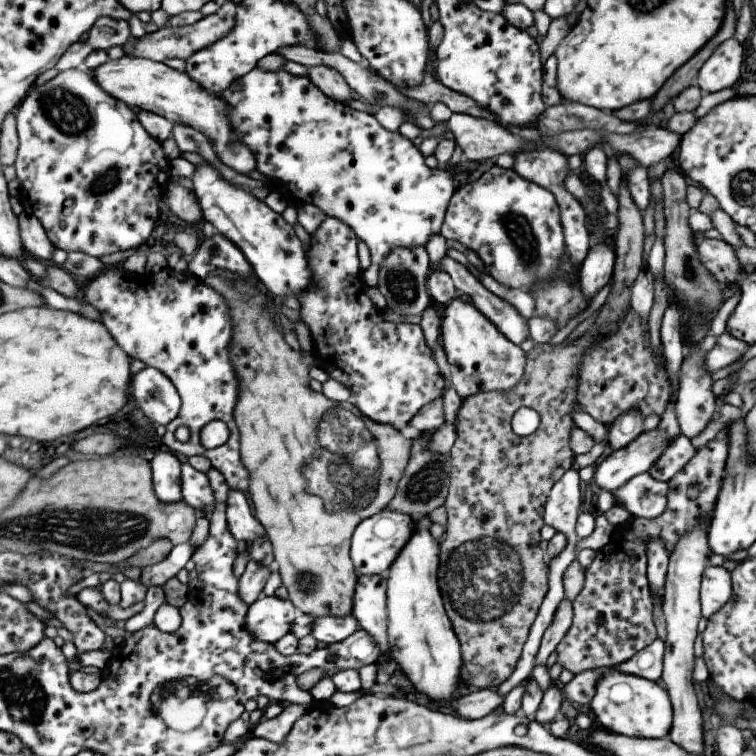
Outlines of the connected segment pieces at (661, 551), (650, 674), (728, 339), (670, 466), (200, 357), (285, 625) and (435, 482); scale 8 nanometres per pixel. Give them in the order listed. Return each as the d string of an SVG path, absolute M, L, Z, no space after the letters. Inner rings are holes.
M647 539L647 579L653 596L663 598L669 552L660 539Z
M657 638L652 644L636 652L632 658L611 668L615 668L624 674L656 682L663 673L664 655L665 642L661 638Z
M724 331L718 338L712 350L706 352L705 363L710 374L715 373L720 368L724 368L736 360L742 358L748 350L746 341L734 338L728 331Z
M680 434L671 440L671 444L648 473L656 480L667 483L688 464L696 453L697 449L694 448L690 439Z
M119 266L116 269L104 268L91 278L84 288L84 298L99 312L100 321L131 359L141 360L146 367L156 368L177 388L181 398L181 409L178 416L165 426L167 431L162 437L164 444L172 453L178 452L186 458L196 455L205 456L210 460L211 466L224 475L230 489L246 493L249 487L249 470L243 465L241 459L239 430L233 417L233 410L238 400L239 382L229 361L233 324L229 317L227 300L188 270L177 273L168 267L159 273L144 272L136 276L124 274ZM220 419L226 422L229 428L229 439L221 447L205 449L200 444L200 430L208 422ZM179 426L186 426L190 431L187 442L178 441L174 437L174 432Z
M272 595L265 598L260 598L253 602L248 609L245 616L245 625L247 631L255 638L262 642L275 644L277 640L280 640L286 633L291 631L292 623L298 610L292 604L292 601L288 598L286 600L278 598L276 595Z
M419 434L411 442L411 453L407 467L398 481L397 491L394 498L389 502L386 509L398 511L411 516L415 521L430 514L434 508L445 504L448 492L448 478L453 467L451 456L429 451L425 447L425 438L429 434Z

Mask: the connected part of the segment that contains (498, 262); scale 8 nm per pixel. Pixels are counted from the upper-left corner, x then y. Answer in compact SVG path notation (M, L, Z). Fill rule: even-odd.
M497 164L483 172L480 178L472 179L455 190L440 233L446 240L458 240L466 249L474 250L485 264L486 274L500 284L508 288L520 288L529 293L536 283L553 277L566 250L555 196L549 190L522 178L514 169L505 169Z

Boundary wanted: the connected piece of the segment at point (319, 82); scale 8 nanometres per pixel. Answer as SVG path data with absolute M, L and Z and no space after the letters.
M313 66L307 68L307 76L328 98L338 102L352 99L349 84L342 74L327 66Z

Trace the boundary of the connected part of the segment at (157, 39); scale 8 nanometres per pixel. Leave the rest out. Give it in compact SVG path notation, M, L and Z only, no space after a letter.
M226 1L220 9L213 14L203 17L191 25L162 27L153 33L146 33L138 40L130 37L122 47L126 55L152 59L153 61L164 62L166 59L184 59L192 56L199 50L208 48L211 44L225 37L235 25L236 4L233 1Z

